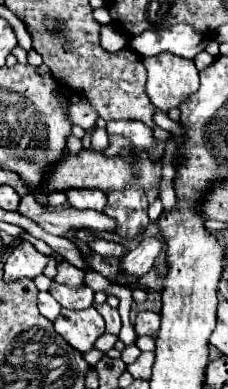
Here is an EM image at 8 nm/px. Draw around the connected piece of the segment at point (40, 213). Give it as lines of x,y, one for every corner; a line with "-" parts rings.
33,195
21,197
19,203
19,213
27,215
29,219
33,219
37,225
41,225
47,233
51,235
67,235
69,231
75,229
91,229
91,231
109,231
115,233
117,231
117,221
105,213
93,211
93,209
45,209
41,207

